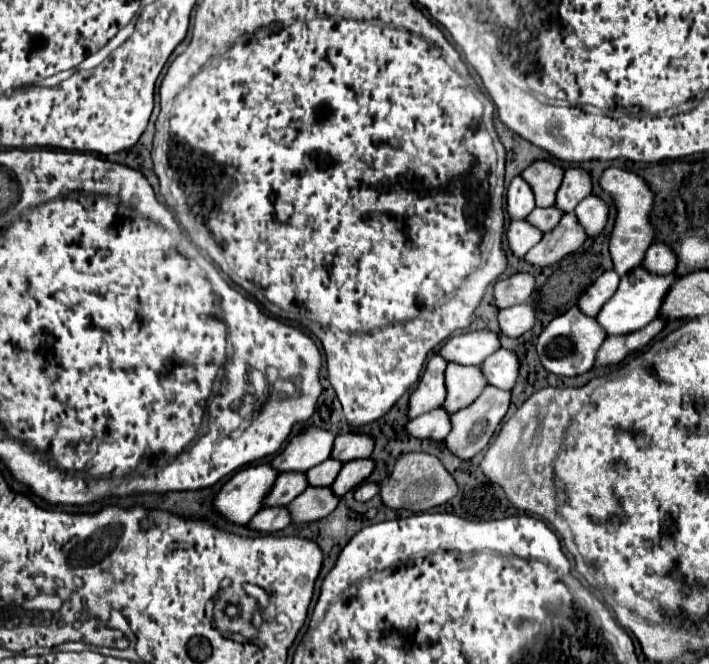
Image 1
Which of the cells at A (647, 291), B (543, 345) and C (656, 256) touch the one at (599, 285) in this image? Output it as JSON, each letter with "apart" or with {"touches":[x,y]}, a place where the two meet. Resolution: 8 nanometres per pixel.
{"A":{"touches":[610,298]},"B":{"touches":[584,312]},"C":"apart"}

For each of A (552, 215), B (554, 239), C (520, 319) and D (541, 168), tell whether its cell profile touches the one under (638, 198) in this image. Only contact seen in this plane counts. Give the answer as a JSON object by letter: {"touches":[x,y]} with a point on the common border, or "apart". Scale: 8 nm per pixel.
{"A":"apart","B":"apart","C":"apart","D":"apart"}

